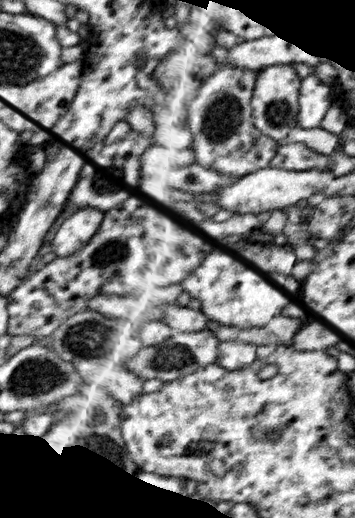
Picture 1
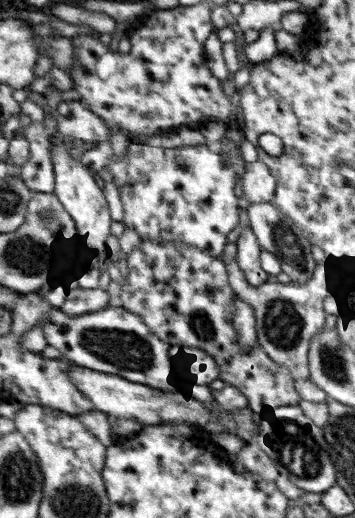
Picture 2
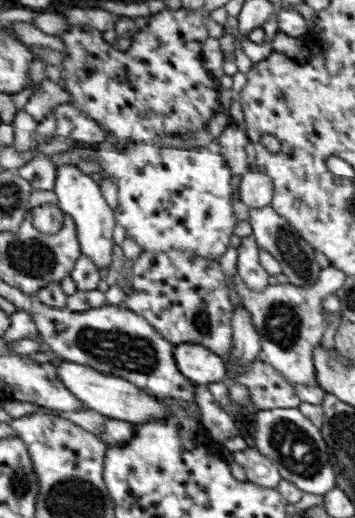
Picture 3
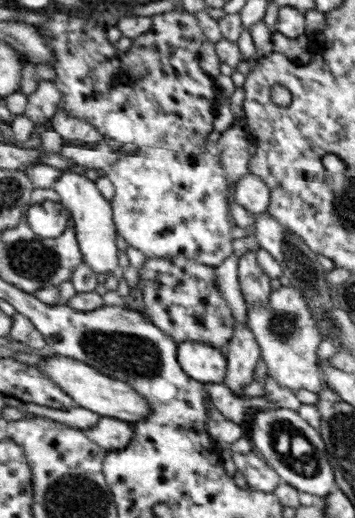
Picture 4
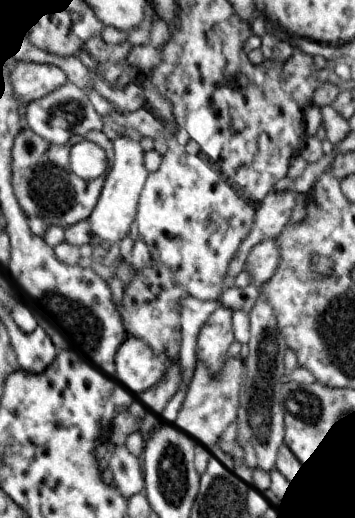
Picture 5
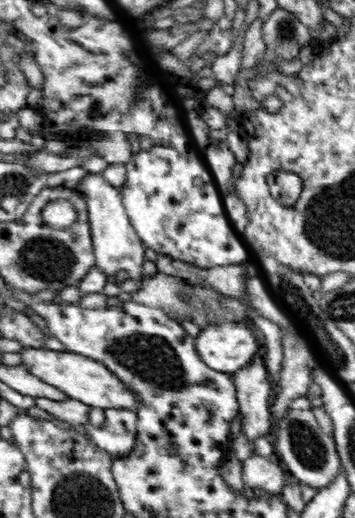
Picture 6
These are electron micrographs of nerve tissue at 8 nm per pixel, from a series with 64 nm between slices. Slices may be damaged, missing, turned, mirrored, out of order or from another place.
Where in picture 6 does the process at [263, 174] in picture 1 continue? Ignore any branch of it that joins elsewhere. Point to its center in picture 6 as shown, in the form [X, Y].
[120, 253]

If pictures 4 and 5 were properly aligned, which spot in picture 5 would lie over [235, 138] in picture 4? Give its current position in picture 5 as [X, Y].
[290, 197]

